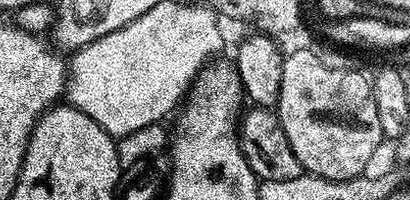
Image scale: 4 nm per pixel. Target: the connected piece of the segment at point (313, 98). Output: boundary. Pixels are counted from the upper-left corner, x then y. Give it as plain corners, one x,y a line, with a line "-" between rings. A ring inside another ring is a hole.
323,46
324,48
296,48
291,53
290,51
284,57
284,65
282,66
282,90
280,91
280,97
278,98
278,102
275,106
275,113
279,116
280,121
282,122
282,130
286,130
286,138
290,142
290,150
294,150
294,158
298,158
298,162
300,163
301,169
305,173
321,176
322,178
326,178
327,180
345,180
346,178
354,178
355,176
363,176
365,173
369,171
368,163
371,162
372,159
376,156
376,151
379,150
380,144
382,145
382,141
384,140
384,135
382,134
382,126
378,126
378,109
374,107
374,90
372,89
372,78
374,75
373,69
370,67
363,68
362,65
359,64
358,61
355,60
355,55
349,54
347,51
341,50
336,46

